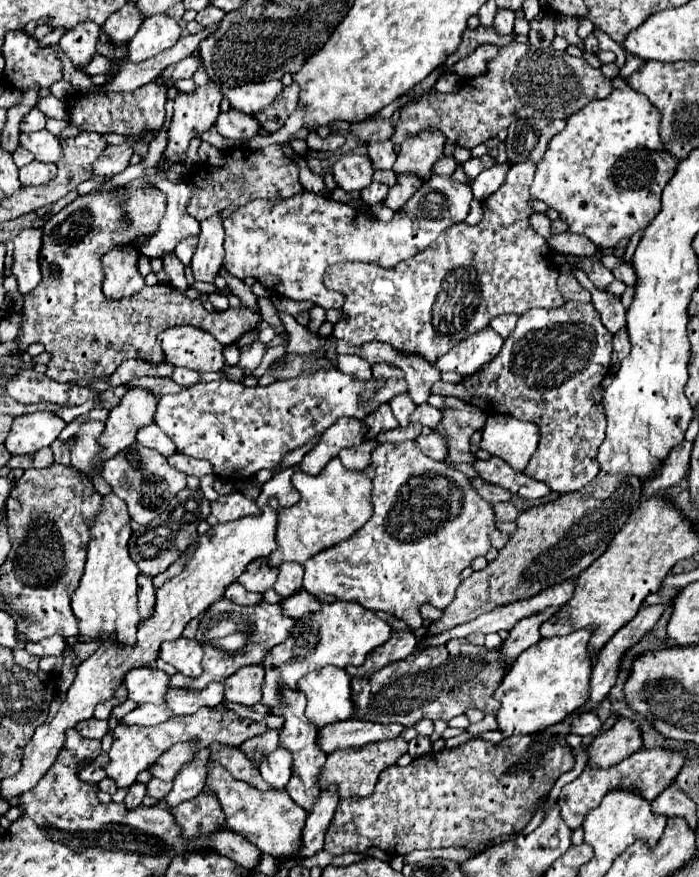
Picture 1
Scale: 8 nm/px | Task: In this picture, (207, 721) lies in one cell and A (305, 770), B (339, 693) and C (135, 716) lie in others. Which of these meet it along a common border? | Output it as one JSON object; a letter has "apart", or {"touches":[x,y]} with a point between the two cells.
{"A":{"touches":[278,716]},"B":"apart","C":{"touches":[147,725]}}

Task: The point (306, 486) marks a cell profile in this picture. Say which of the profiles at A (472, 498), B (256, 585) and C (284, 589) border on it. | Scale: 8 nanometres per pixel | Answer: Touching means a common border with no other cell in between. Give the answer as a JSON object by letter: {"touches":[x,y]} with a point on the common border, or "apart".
{"A":{"touches":[352,533]},"B":{"touches":[268,564]},"C":{"touches":[290,563]}}

